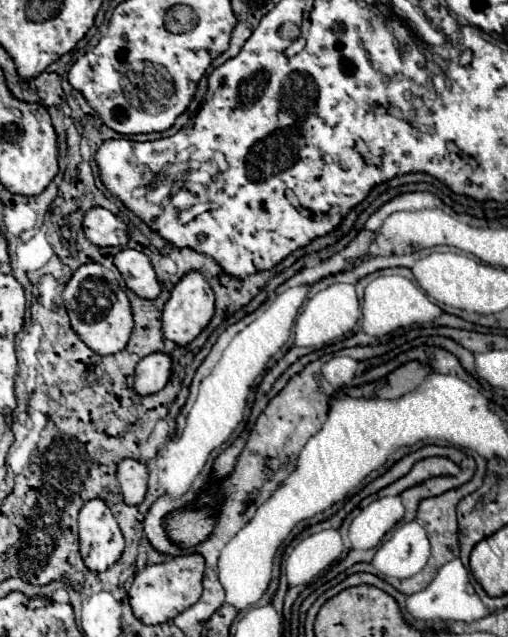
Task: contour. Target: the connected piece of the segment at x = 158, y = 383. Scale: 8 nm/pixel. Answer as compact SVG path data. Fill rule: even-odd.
M151 353L137 363L135 369L135 391L139 395L151 395L161 391L171 377L171 355Z

